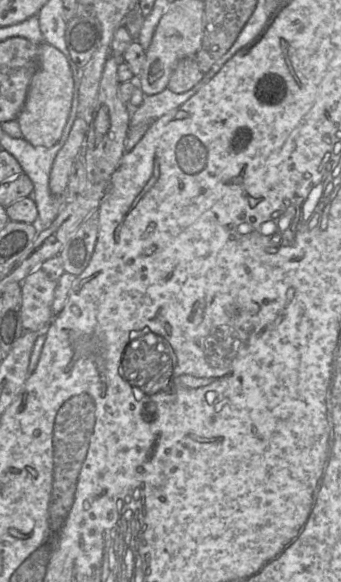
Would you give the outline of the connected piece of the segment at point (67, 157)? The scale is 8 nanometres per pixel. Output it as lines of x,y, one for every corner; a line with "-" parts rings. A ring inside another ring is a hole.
77,117
65,145
57,153
51,168
49,188
52,195
60,196
63,194
68,185
73,163
80,155
82,155
83,160
84,141
87,130
87,122
81,117

